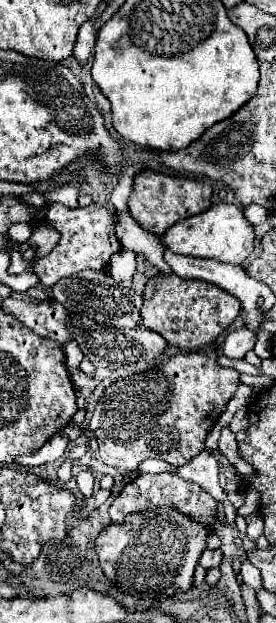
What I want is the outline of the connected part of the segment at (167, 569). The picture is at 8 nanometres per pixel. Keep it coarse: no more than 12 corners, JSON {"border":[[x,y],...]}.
{"border":[[161,507],[105,527],[105,577],[139,599],[191,587],[207,531]]}

